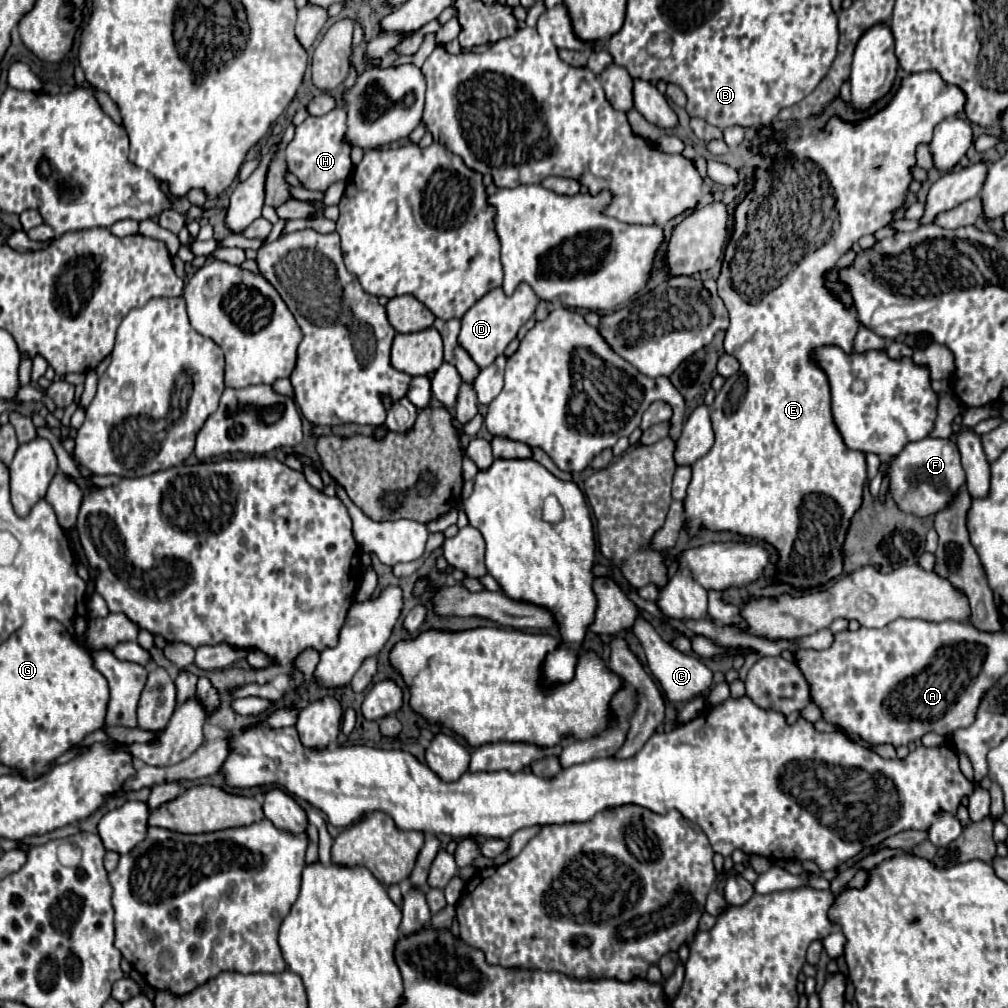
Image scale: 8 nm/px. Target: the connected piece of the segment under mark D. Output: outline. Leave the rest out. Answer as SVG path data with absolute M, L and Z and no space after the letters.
M519 284L513 296L505 296L503 288L493 288L481 300L477 300L461 318L459 344L469 352L479 368L485 368L505 352L507 344L517 336L517 330L533 316L535 308L535 292L529 284Z

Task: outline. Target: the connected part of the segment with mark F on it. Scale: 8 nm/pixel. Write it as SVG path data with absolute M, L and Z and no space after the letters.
M923 438L919 442L907 444L895 458L891 466L891 494L897 506L905 512L917 516L929 516L943 510L959 486L965 482L965 472L959 462L959 452L953 440L939 440L939 438Z

